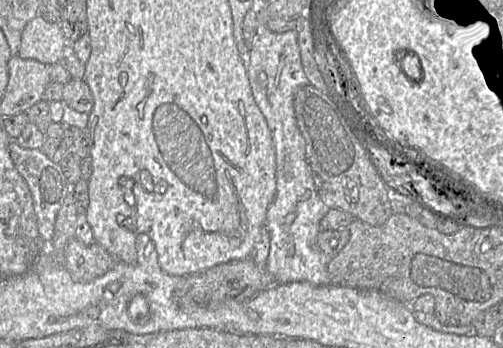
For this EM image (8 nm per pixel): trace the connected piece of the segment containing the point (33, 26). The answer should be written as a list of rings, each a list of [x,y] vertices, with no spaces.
[[[36,16],[29,21],[21,38],[18,56],[34,59],[43,64],[59,63],[66,39],[58,23],[51,23]]]

